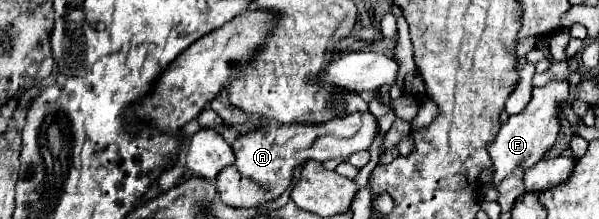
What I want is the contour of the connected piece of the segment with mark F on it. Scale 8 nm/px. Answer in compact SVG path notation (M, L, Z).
M549 82L543 88L533 88L533 98L527 104L527 108L519 114L513 114L507 118L507 122L501 124L495 140L489 144L489 156L493 160L493 184L499 186L507 174L511 174L515 168L521 168L527 172L533 168L539 160L547 156L547 152L553 148L557 132L559 132L559 104L565 102L569 96L569 84L567 82Z

